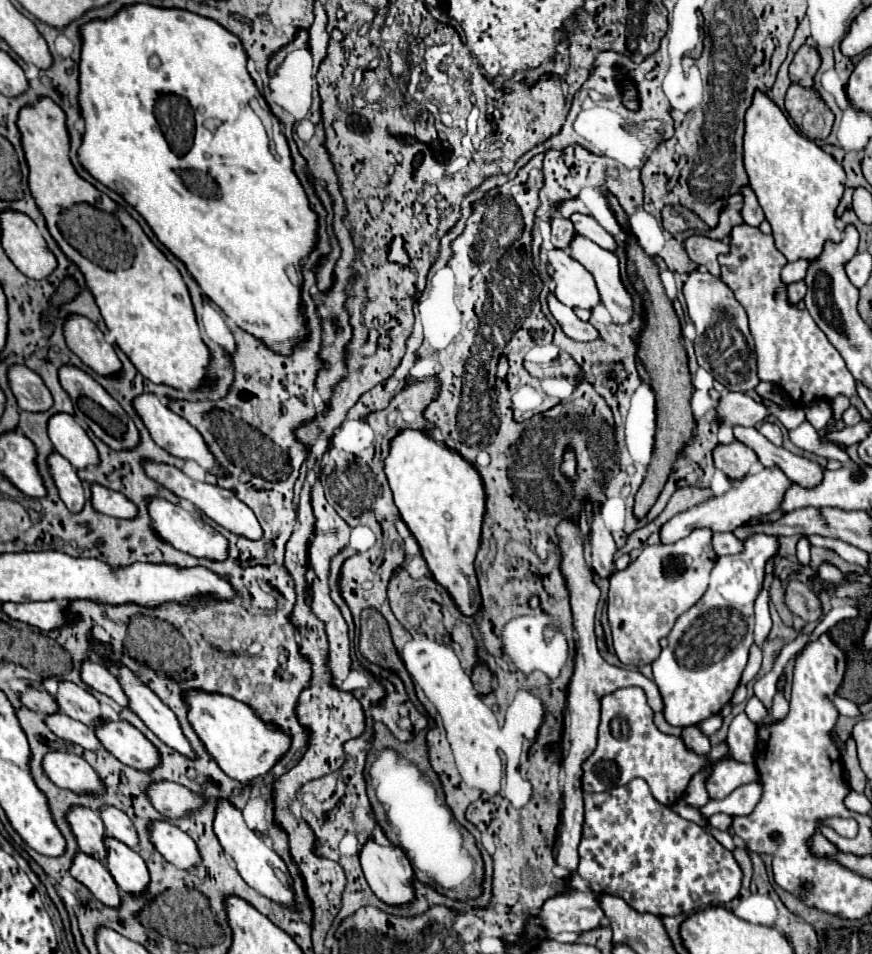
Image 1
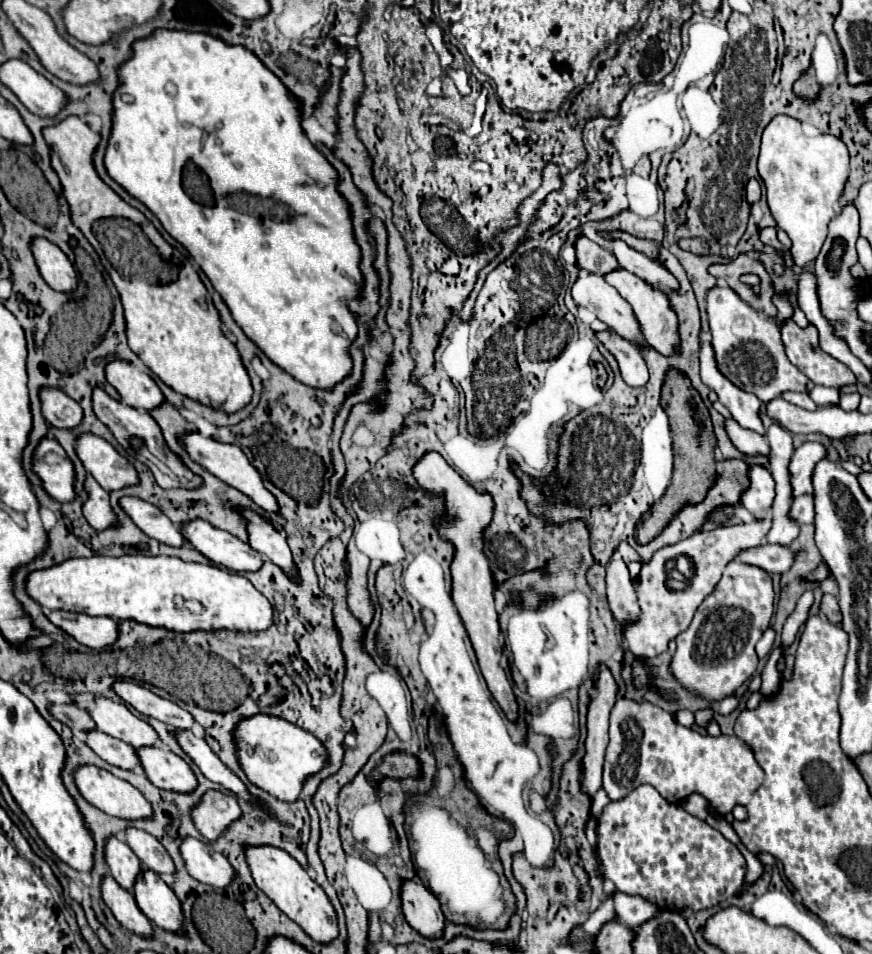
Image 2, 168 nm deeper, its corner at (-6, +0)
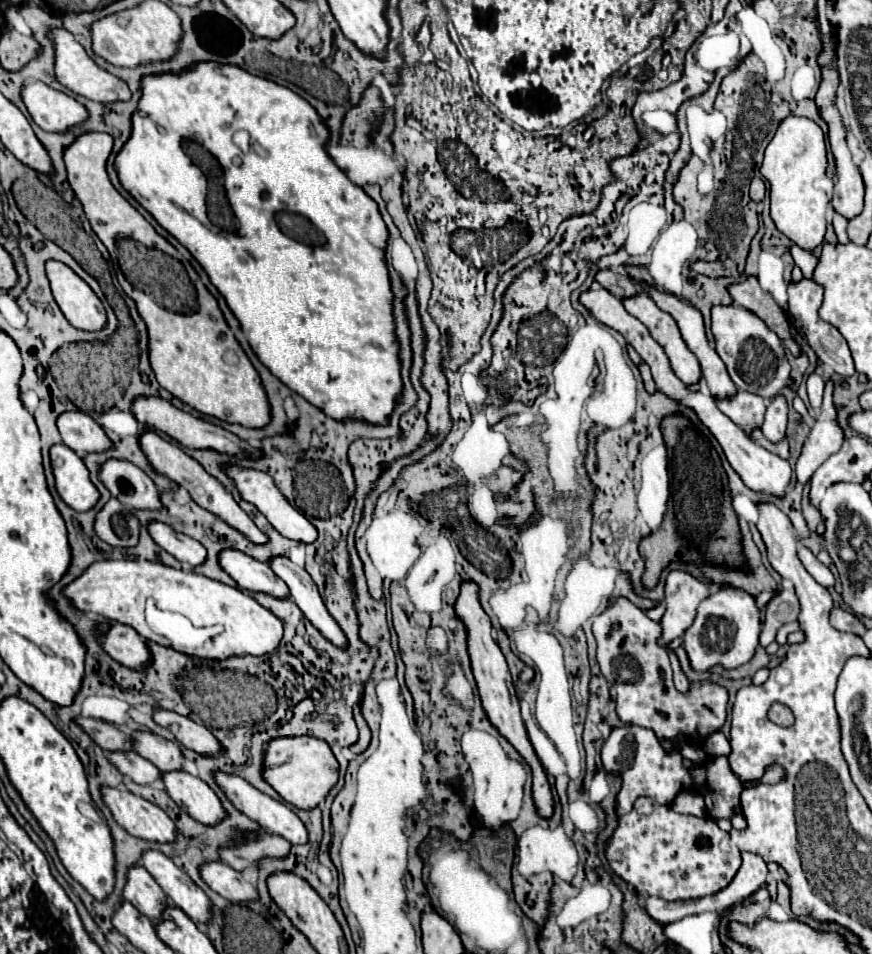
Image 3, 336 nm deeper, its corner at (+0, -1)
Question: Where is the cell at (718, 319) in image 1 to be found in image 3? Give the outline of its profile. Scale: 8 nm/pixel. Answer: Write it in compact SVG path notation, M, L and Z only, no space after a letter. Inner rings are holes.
M718 305L712 309L712 333L716 339L716 353L726 363L728 373L738 389L756 393L764 399L772 399L780 389L790 385L790 365L782 341L778 341L778 335L770 331L760 317L750 311L738 309L736 305Z

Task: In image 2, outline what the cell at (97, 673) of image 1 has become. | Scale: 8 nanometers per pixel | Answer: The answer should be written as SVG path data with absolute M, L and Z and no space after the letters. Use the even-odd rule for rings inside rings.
M116 680L116 684L112 684L112 690L140 714L156 718L168 726L182 730L182 728L192 728L192 724L194 724L194 718L184 708L152 694L148 688L144 688L140 684Z

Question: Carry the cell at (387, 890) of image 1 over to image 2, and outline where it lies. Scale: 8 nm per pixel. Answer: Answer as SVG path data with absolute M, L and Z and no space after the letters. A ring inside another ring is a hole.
M420 878L402 880L400 902L406 922L422 936L436 938L444 928L444 914L438 898L420 882Z

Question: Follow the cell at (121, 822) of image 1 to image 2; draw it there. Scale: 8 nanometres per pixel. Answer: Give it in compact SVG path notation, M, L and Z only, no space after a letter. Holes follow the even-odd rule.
M126 828L124 836L126 836L126 844L132 848L132 852L140 858L140 862L146 868L154 870L156 874L174 872L174 864L172 864L168 852L152 834L138 830L138 828Z

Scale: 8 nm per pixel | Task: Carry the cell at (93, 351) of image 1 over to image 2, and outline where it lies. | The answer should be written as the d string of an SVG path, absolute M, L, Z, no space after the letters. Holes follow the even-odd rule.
M114 358L106 362L104 372L106 380L118 390L118 394L128 406L138 410L152 410L162 404L164 396L156 382L148 374L138 370L132 362Z

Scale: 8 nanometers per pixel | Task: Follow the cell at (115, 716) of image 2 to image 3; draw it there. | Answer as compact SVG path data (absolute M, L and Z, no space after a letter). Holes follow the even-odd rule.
M134 731L132 743L134 743L134 751L150 759L162 773L182 769L182 751L176 743L166 741L150 731Z

